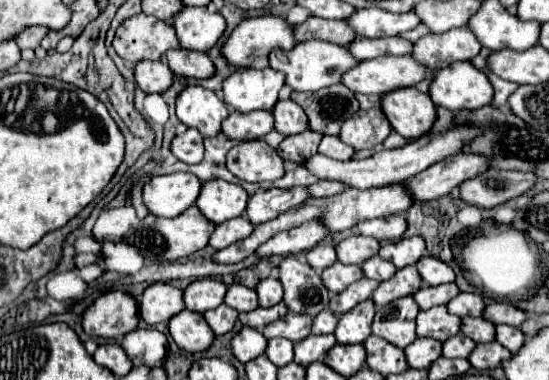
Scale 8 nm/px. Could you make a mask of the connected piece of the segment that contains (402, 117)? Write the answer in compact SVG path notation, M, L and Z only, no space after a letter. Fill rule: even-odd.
M402 88L382 98L392 128L406 140L414 140L432 130L436 122L436 106L428 94L416 88Z

